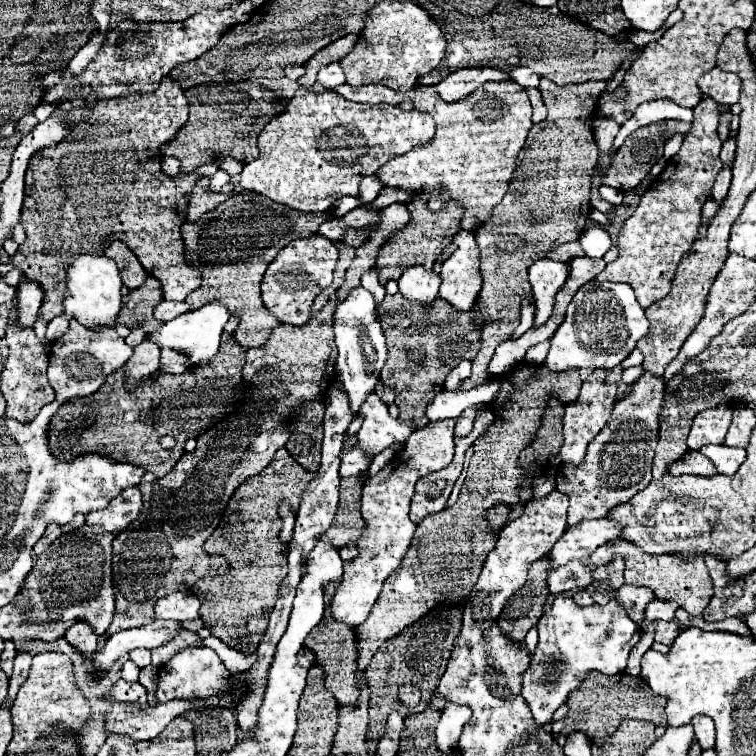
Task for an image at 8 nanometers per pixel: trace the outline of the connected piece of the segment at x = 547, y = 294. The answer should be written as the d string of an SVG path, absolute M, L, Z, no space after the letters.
M549 258L537 260L529 268L529 284L533 290L533 298L537 304L537 316L533 328L539 328L549 320L553 310L553 296L559 292L561 284L565 284L569 268L563 262L553 262Z

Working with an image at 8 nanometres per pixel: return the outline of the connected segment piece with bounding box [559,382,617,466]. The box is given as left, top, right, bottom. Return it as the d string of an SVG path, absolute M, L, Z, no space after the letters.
M583 382L579 398L565 406L565 418L563 418L565 442L563 442L561 450L559 450L559 458L563 462L571 462L573 466L579 466L583 462L587 444L607 424L607 420L609 420L609 416L613 412L615 402L617 402L617 384L609 384L609 382Z

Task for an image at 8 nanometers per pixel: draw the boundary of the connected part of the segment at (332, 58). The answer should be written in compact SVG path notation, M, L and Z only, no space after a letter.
M347 34L347 36L339 38L339 40L335 40L333 44L325 46L323 50L319 50L319 52L305 64L307 74L305 74L303 78L299 78L299 84L305 86L305 88L307 88L307 86L313 86L319 68L323 68L323 66L327 66L327 64L331 64L331 62L339 62L341 58L345 58L345 56L353 50L355 42L357 42L357 36L355 36L355 34Z

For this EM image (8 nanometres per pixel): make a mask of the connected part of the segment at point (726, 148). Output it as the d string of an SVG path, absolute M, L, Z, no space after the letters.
M727 138L723 142L723 148L721 148L721 162L723 164L731 164L735 160L735 138Z

